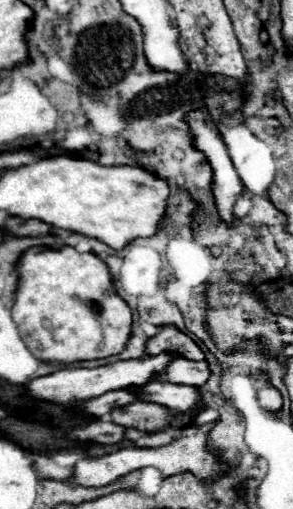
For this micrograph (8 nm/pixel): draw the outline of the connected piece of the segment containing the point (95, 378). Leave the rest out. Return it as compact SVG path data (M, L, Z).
M157 354L157 358L137 358L137 360L121 360L113 364L105 364L99 368L65 368L49 376L35 378L27 384L27 390L33 398L49 400L49 402L73 402L73 400L89 400L97 398L109 390L119 390L127 386L143 386L145 382L157 380L161 374L165 374L165 366L173 362L177 354Z

